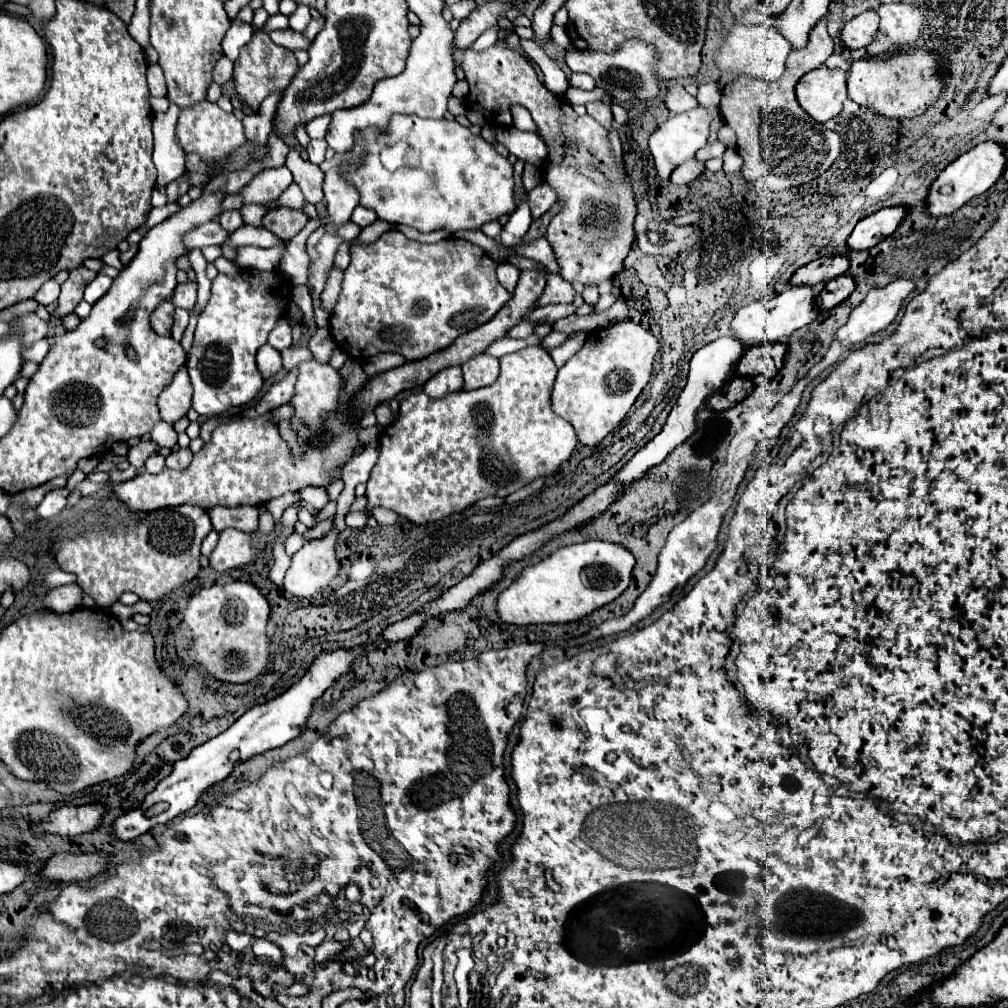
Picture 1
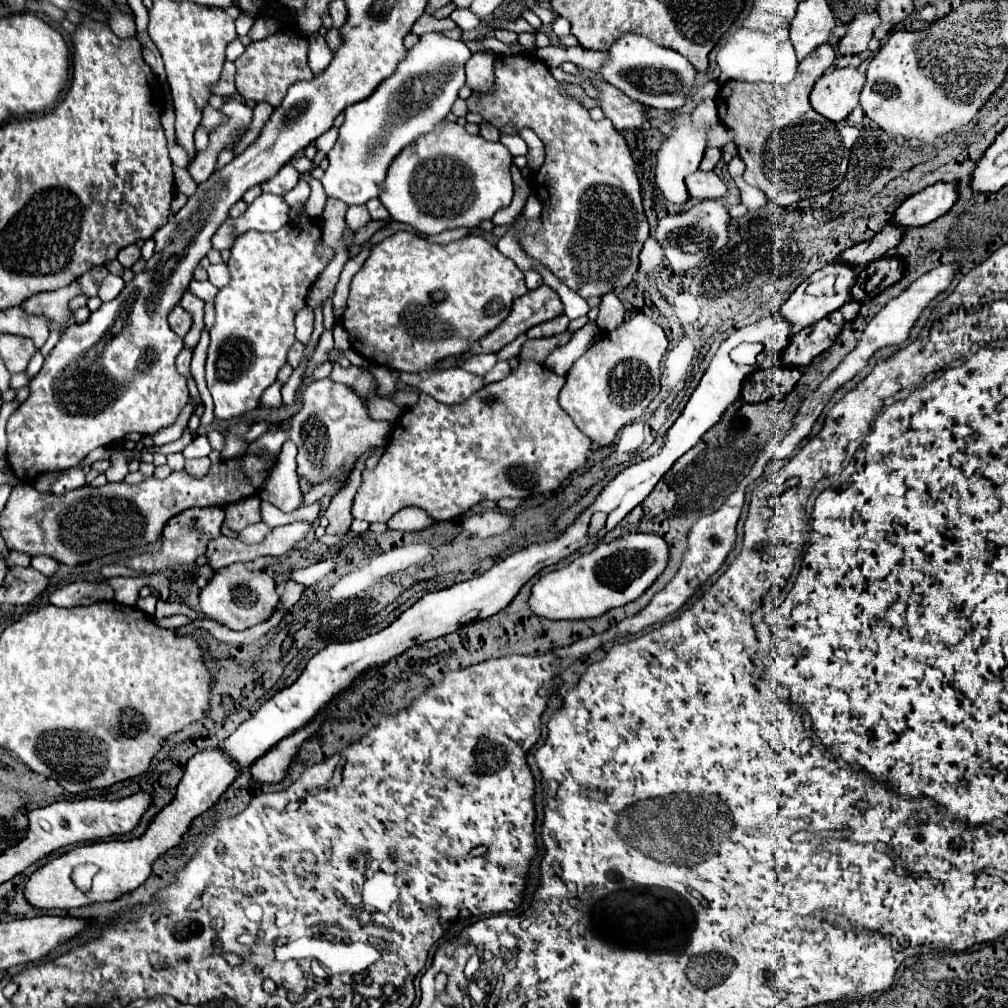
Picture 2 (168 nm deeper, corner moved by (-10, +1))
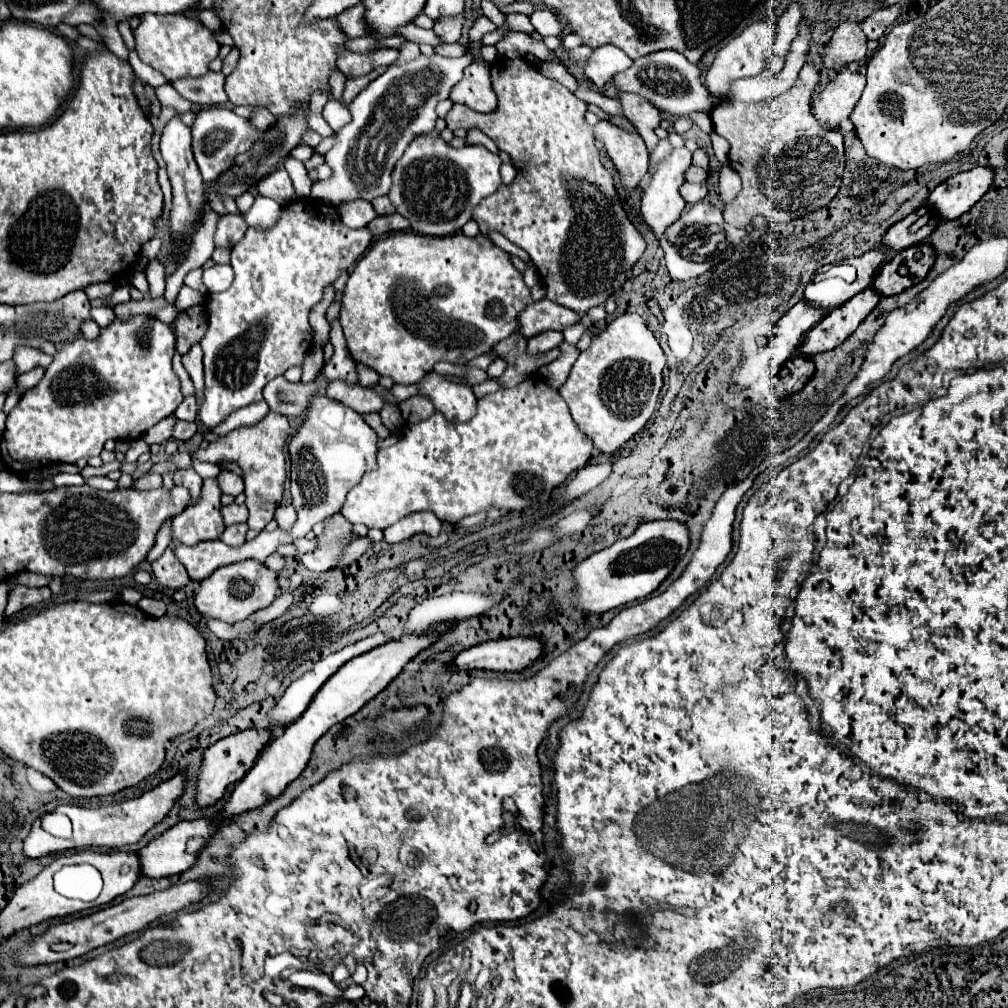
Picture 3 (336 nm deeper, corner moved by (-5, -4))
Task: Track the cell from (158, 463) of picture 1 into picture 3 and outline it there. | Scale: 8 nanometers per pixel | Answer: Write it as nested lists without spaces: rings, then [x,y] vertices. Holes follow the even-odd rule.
[[[146,473],[144,477],[140,477],[140,479],[134,481],[134,487],[140,489],[140,491],[158,489],[158,487],[162,487],[162,475],[158,475],[158,473]]]

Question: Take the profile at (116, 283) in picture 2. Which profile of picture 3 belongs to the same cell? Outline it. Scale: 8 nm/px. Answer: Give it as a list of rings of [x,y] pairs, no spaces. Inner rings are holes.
[[[122,285],[122,287],[116,287],[116,291],[110,295],[110,297],[106,297],[104,301],[108,303],[108,307],[114,307],[114,305],[118,305],[118,303],[124,303],[124,301],[128,301],[130,299],[130,285]]]

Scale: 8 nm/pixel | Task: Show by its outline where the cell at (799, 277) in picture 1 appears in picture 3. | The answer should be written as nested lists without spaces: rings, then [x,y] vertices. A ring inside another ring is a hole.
[[[926,207],[918,209],[916,213],[908,215],[906,219],[898,221],[896,225],[892,225],[892,227],[888,229],[888,233],[884,235],[884,239],[882,239],[884,247],[886,247],[888,251],[902,251],[902,249],[908,249],[908,247],[912,247],[912,245],[916,245],[916,243],[926,241],[926,237],[936,229],[936,225],[940,225],[942,219],[940,219],[938,215],[934,215],[928,225],[916,229],[914,225],[916,225],[916,221],[918,221],[924,213],[926,213]]]

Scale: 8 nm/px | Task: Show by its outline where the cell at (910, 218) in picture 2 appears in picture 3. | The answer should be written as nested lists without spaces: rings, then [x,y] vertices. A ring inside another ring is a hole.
[[[974,167],[938,185],[930,193],[928,205],[936,209],[942,219],[956,219],[968,213],[968,209],[972,209],[972,205],[976,205],[976,201],[980,201],[980,197],[988,193],[988,187],[992,187],[992,183],[994,169]]]

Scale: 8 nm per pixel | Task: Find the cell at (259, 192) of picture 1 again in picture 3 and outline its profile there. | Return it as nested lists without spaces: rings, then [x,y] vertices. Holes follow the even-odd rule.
[[[280,167],[280,169],[272,171],[268,177],[264,177],[258,183],[258,193],[264,195],[264,197],[274,199],[280,205],[288,205],[288,203],[292,203],[296,199],[294,185],[292,185],[290,175],[286,173],[284,167]]]

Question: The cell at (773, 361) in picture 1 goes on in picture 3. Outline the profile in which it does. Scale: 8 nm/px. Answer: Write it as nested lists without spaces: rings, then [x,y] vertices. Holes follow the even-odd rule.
[[[864,289],[864,293],[858,293],[844,305],[828,311],[828,315],[806,335],[800,351],[804,355],[816,355],[834,349],[858,329],[858,325],[864,321],[864,317],[868,317],[868,313],[872,313],[878,301],[880,293],[874,289]]]

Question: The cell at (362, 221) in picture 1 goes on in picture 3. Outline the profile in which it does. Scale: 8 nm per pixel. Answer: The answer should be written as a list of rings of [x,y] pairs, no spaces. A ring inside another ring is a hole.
[[[376,197],[372,201],[372,205],[374,205],[374,209],[376,209],[378,215],[390,215],[390,213],[396,211],[396,207],[388,201],[388,197]]]

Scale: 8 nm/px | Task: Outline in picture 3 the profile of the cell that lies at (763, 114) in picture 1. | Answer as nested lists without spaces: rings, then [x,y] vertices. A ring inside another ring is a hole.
[[[804,65],[796,83],[782,95],[760,103],[738,103],[732,99],[722,101],[712,113],[714,131],[730,143],[730,167],[742,179],[740,195],[724,207],[724,219],[734,227],[746,227],[756,215],[764,215],[774,223],[788,223],[804,217],[816,209],[828,205],[840,189],[844,173],[844,139],[838,131],[824,129],[810,111],[812,91],[818,85],[818,71],[812,65]]]

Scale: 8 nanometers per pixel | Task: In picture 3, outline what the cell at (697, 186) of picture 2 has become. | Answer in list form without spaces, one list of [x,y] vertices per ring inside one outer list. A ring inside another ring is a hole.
[[[684,183],[680,187],[680,195],[686,203],[698,203],[708,195],[708,187],[706,183]]]

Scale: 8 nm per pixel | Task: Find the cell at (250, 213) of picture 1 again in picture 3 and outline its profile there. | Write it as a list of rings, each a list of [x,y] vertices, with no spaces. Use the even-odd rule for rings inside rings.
[[[258,195],[256,201],[254,201],[254,205],[250,207],[250,211],[244,217],[246,217],[246,221],[248,221],[250,227],[262,227],[262,229],[266,229],[266,227],[270,227],[270,225],[276,223],[278,213],[280,213],[280,205],[276,201]]]

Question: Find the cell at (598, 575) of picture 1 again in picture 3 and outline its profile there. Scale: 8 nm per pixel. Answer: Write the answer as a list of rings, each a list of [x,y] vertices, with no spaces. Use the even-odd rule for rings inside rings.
[[[652,521],[636,529],[634,535],[618,539],[612,547],[590,555],[574,569],[578,587],[572,591],[582,611],[606,613],[624,603],[648,597],[676,567],[680,557],[688,551],[688,527],[680,521]]]

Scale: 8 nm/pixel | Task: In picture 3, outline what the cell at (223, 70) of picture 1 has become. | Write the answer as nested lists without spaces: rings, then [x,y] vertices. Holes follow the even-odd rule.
[[[206,73],[204,77],[184,77],[180,81],[172,81],[172,87],[194,105],[218,105],[226,103],[228,97],[224,93],[224,75],[222,73]]]

